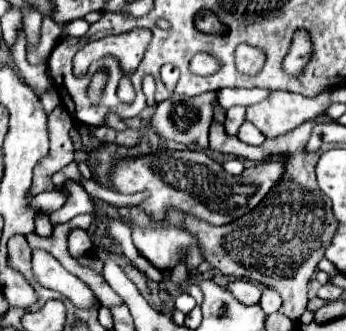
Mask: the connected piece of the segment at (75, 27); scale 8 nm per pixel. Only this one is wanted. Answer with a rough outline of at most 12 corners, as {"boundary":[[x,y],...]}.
{"boundary":[[87,20],[65,24],[65,34],[81,38],[89,30]]}

